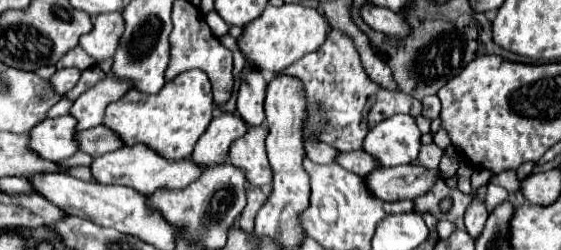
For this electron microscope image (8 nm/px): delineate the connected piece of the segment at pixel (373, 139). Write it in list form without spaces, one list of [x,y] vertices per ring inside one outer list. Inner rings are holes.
[[[394,115],[366,135],[362,149],[372,155],[380,167],[408,165],[418,157],[420,131],[410,115]]]

